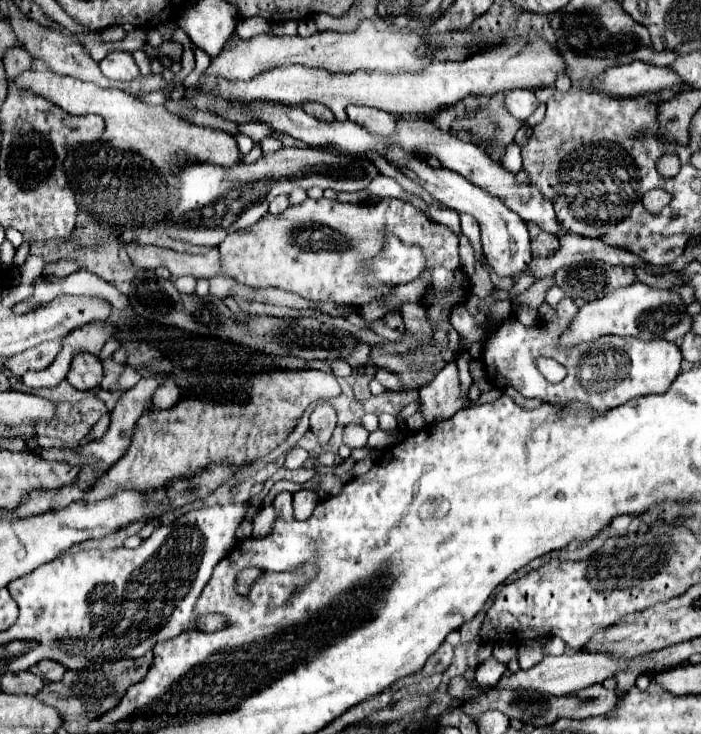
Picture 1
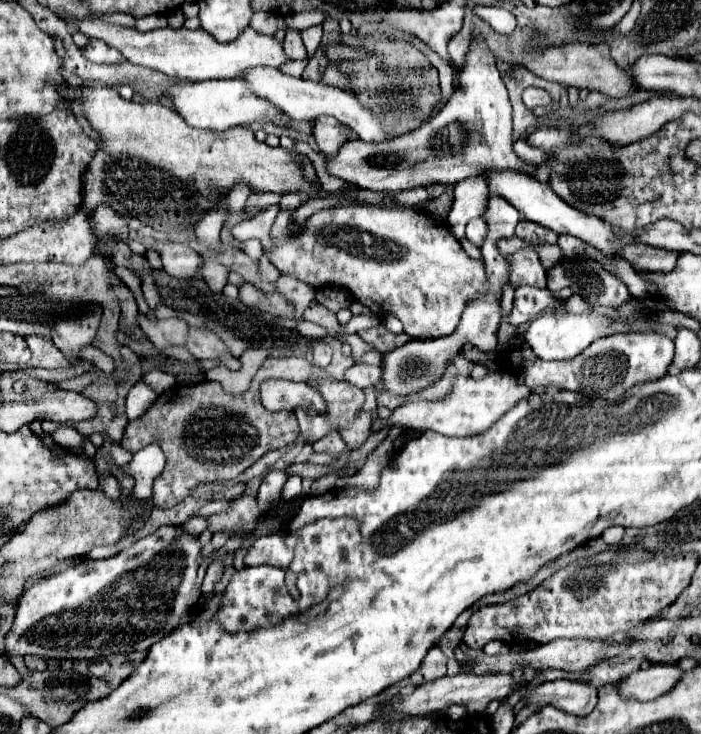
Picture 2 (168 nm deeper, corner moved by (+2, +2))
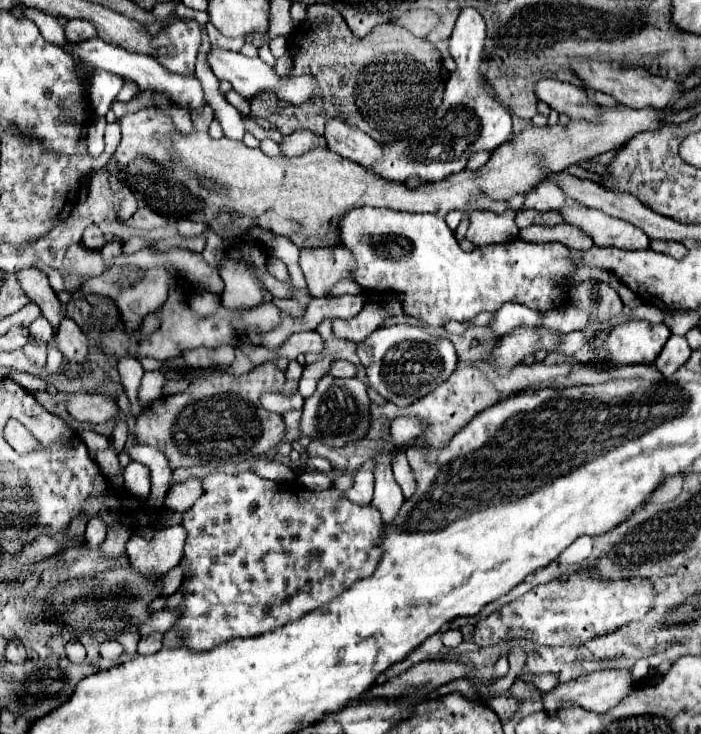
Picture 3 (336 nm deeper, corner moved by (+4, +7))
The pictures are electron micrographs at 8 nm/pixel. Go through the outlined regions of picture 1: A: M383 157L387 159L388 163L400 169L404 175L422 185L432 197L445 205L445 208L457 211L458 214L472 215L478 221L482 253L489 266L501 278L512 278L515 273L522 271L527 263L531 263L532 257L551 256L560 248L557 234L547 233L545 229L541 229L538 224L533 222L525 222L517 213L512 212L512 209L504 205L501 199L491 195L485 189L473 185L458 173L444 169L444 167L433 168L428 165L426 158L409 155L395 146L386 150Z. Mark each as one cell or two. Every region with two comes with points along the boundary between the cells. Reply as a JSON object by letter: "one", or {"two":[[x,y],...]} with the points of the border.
{"A":{"two":[[527,222],[526,228],[530,239],[530,254],[532,256]]}}

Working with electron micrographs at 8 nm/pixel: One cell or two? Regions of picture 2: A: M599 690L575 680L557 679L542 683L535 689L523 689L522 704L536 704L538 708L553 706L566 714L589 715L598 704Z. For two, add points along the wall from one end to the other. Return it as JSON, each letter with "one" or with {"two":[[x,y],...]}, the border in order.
{"A":"one"}

